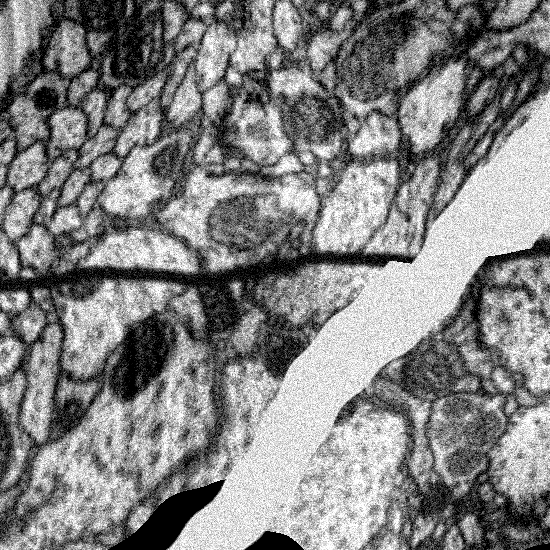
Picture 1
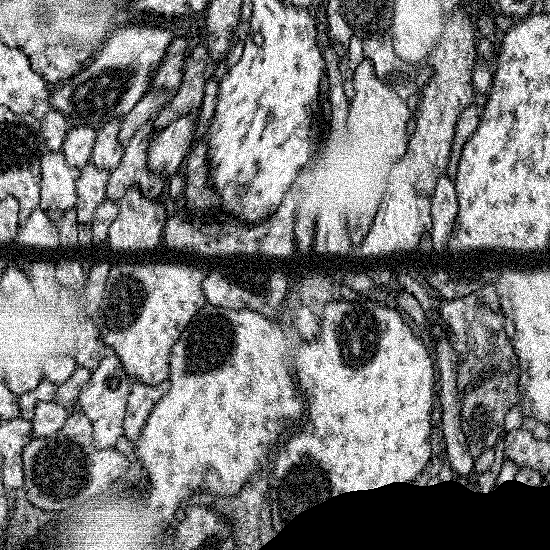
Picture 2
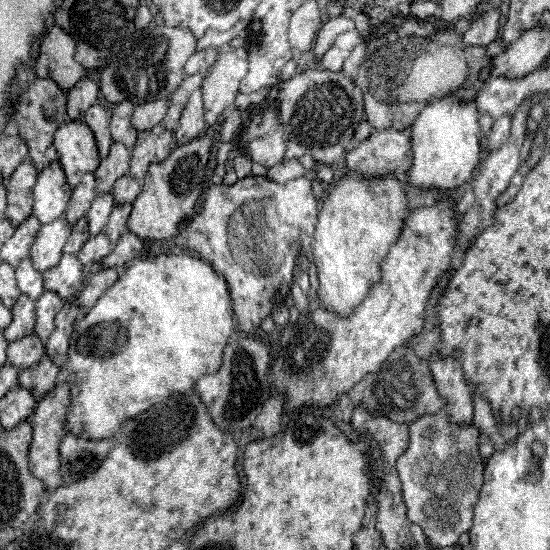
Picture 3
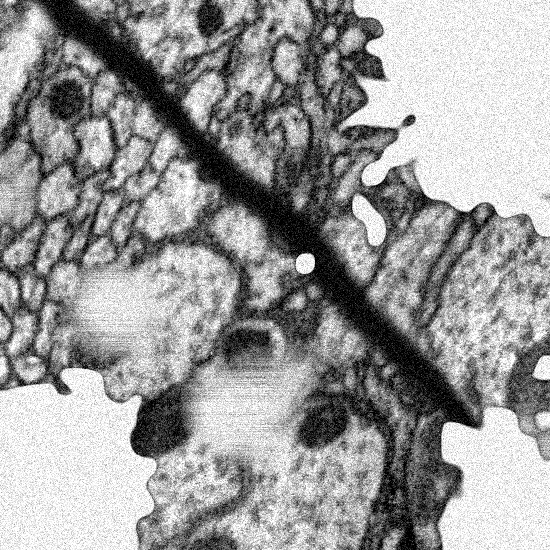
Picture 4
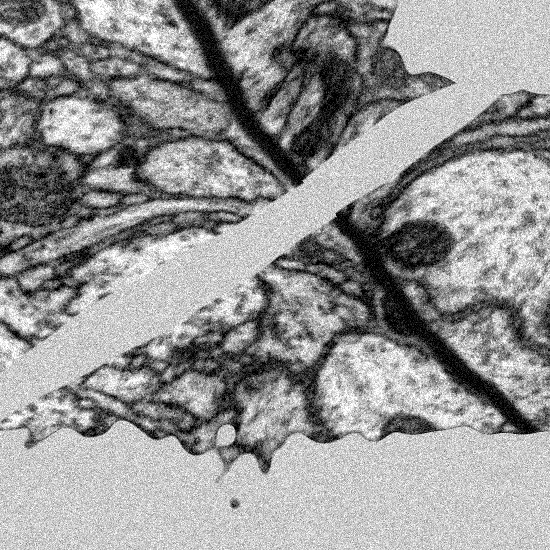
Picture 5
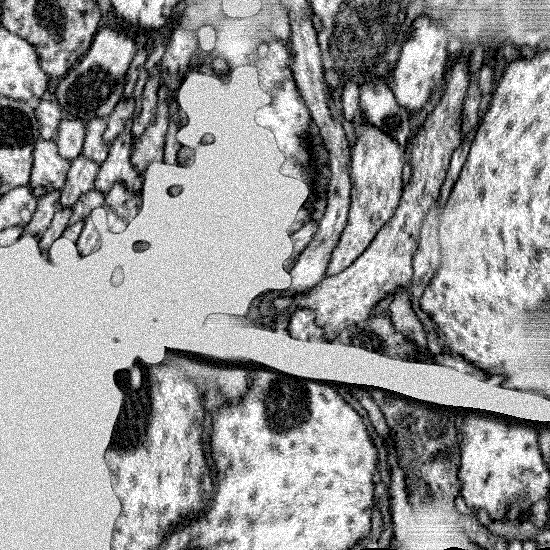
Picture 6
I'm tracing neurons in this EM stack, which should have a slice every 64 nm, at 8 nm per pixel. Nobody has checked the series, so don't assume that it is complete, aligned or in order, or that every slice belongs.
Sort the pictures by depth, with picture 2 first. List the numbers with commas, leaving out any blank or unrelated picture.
2, 6, 5, 4, 1, 3

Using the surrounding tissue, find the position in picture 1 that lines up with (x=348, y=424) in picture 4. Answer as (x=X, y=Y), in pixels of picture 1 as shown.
(x=364, y=405)

